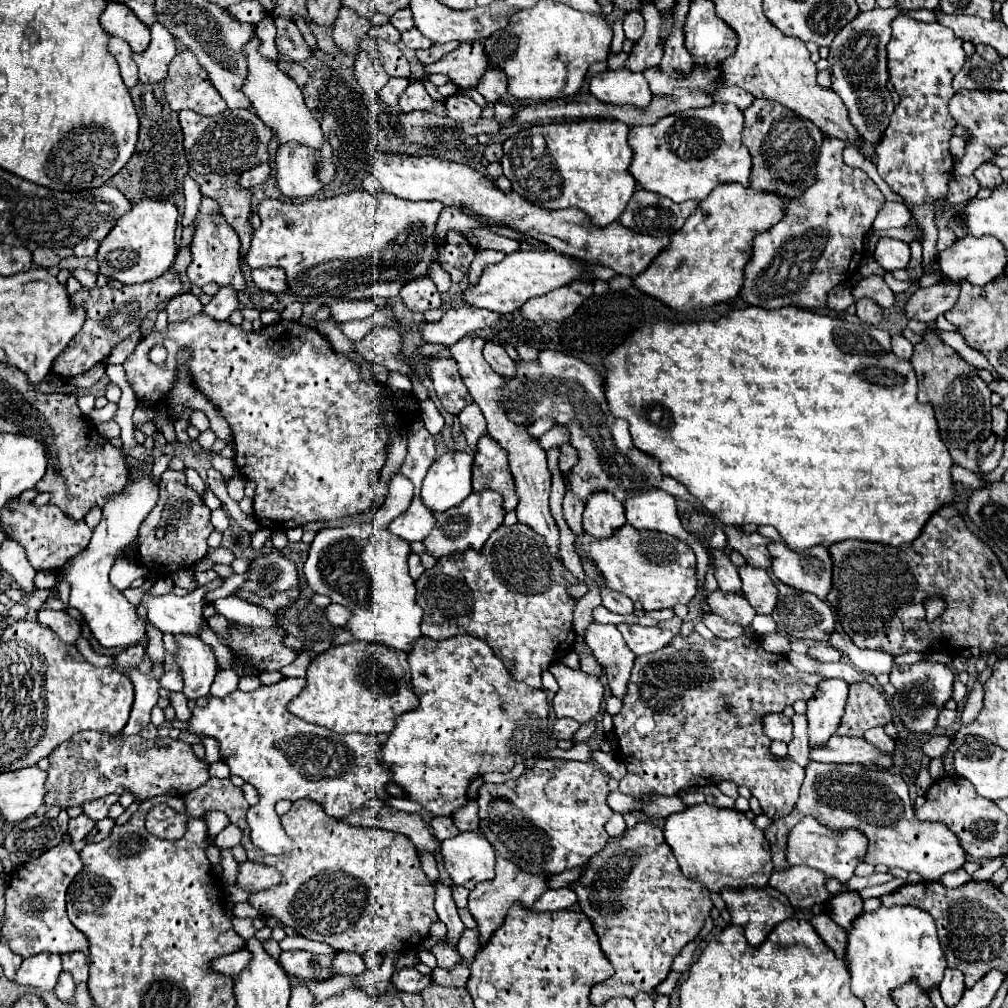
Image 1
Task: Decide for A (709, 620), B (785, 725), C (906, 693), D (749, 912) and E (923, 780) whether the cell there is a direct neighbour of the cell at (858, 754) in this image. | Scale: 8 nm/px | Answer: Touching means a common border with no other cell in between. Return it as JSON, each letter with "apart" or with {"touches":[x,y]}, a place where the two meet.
{"A":"apart","B":"apart","C":"apart","D":"apart","E":"apart"}

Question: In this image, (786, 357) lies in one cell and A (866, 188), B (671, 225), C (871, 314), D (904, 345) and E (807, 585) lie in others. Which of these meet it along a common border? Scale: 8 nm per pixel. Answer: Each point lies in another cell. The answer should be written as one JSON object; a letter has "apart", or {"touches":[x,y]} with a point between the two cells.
{"A":{"touches":[796,306]},"B":"apart","C":{"touches":[866,324]},"D":{"touches":[894,352]},"E":{"touches":[802,549]}}

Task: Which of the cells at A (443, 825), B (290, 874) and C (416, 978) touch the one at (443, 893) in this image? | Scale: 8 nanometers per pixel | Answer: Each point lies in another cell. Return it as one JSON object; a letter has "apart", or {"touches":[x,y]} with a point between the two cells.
{"A":"apart","B":{"touches":[433,902]},"C":"apart"}

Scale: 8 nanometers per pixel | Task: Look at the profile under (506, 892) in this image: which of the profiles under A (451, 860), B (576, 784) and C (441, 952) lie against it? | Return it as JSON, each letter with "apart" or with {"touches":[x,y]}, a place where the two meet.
{"A":{"touches":[483,881]},"B":{"touches":[520,868]},"C":"apart"}

